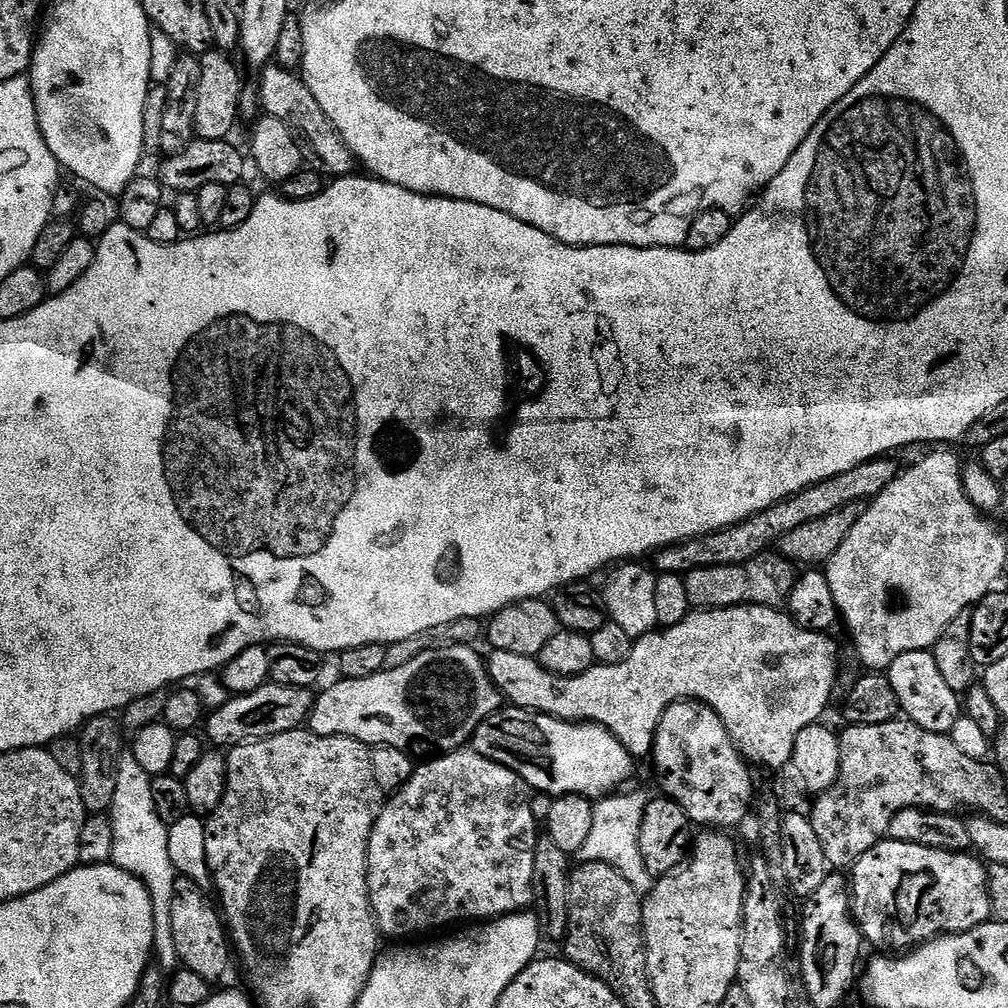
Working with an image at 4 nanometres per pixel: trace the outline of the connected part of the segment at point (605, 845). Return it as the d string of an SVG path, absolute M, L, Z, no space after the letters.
M617 791L594 804L594 826L586 838L586 846L578 854L581 861L597 860L603 864L614 866L630 886L641 894L651 892L654 877L646 870L646 862L642 862L642 850L638 846L638 834L642 826L642 814L650 799L649 793Z

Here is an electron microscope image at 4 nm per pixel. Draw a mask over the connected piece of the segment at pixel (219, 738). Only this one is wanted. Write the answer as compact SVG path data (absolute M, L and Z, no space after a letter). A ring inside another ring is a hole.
M271 682L264 683L252 693L232 696L221 708L207 713L207 743L220 750L228 750L238 744L249 744L251 740L274 738L274 734L286 734L295 728L303 728L312 713L313 699L311 688L278 686Z

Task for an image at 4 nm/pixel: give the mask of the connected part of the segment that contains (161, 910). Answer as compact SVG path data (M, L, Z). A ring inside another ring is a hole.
M131 750L121 751L120 762L116 765L116 789L110 819L114 832L112 863L137 876L147 886L154 910L154 960L161 973L171 974L181 967L178 950L174 946L174 926L170 926L170 905L174 903L178 873L174 862L170 862L169 825L164 824L162 818L158 818L158 810L154 810L152 777L138 766L138 762L134 762Z

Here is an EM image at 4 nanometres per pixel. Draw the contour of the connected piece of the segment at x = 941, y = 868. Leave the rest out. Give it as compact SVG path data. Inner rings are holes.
M887 838L875 844L850 869L851 913L860 928L861 937L876 950L889 944L892 950L911 950L937 936L953 932L969 932L992 920L992 907L988 893L988 869L979 855L968 852L947 852L898 842Z

